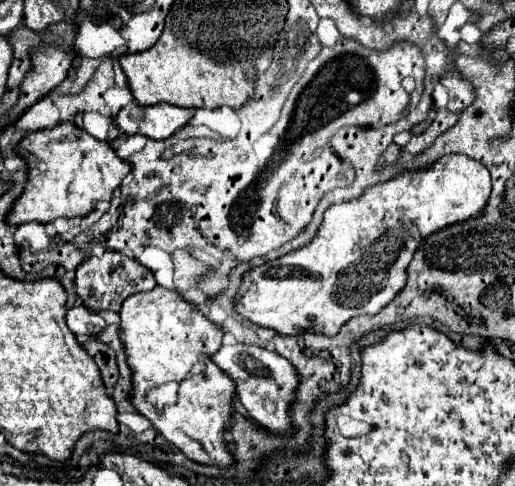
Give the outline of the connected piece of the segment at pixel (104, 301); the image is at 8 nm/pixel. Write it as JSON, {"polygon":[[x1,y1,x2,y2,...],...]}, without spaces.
{"polygon":[[107,251,101,257,89,257,77,267,77,275,75,275,77,295,83,299,83,305,91,311,103,311,103,309,119,311,121,301,125,301,127,297,139,291,151,291,155,285,157,285,155,277,147,267,115,251]]}

